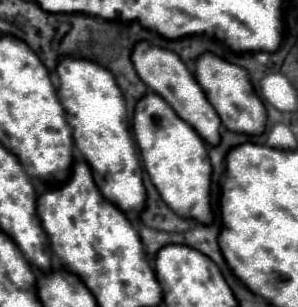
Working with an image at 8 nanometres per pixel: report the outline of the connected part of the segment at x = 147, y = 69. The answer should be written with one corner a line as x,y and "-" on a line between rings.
140,42
132,54
132,62
134,62
136,72
142,78
142,82
150,90
154,90
158,96
162,96
182,120
192,124
192,128
196,128
196,132
200,134
200,138
204,142
208,142
210,146
220,144
220,116
216,116
216,110
212,108
212,104
208,104
208,100
204,96
204,90
200,88
200,84
196,82
192,72
186,68
186,64
174,52
146,46
144,42

